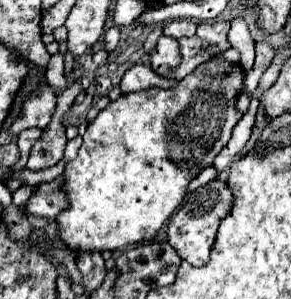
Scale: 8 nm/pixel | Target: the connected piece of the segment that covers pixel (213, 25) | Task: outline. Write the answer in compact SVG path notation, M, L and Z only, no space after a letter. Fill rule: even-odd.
M202 22L202 24L198 24L196 36L178 40L180 52L182 52L180 64L172 72L166 72L162 76L168 80L180 82L198 64L208 62L210 58L214 58L220 52L226 52L230 48L228 30L230 30L230 22Z

